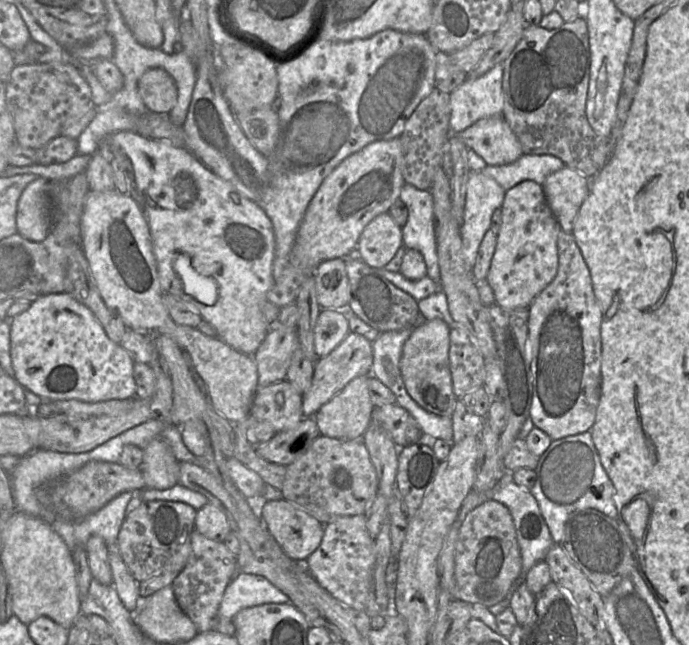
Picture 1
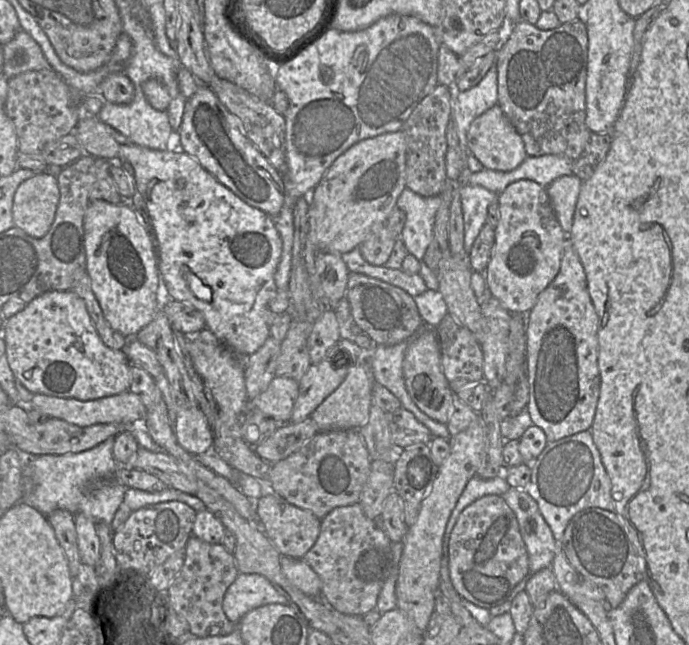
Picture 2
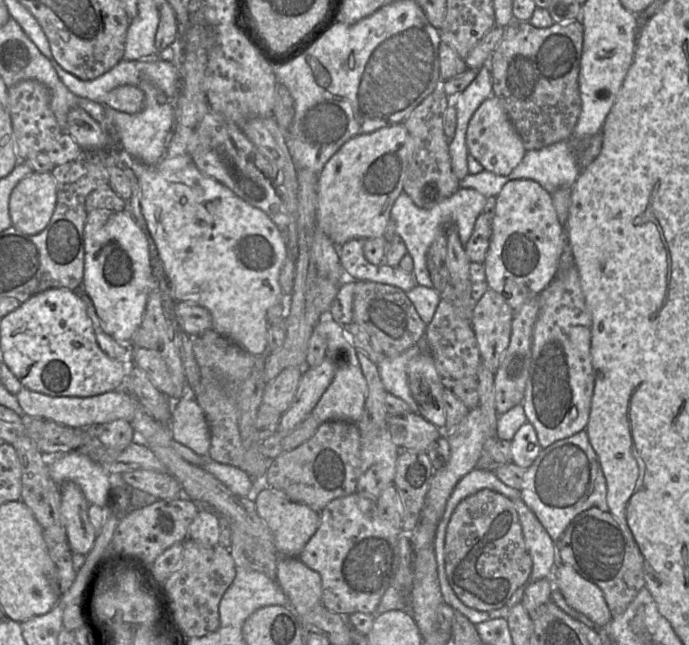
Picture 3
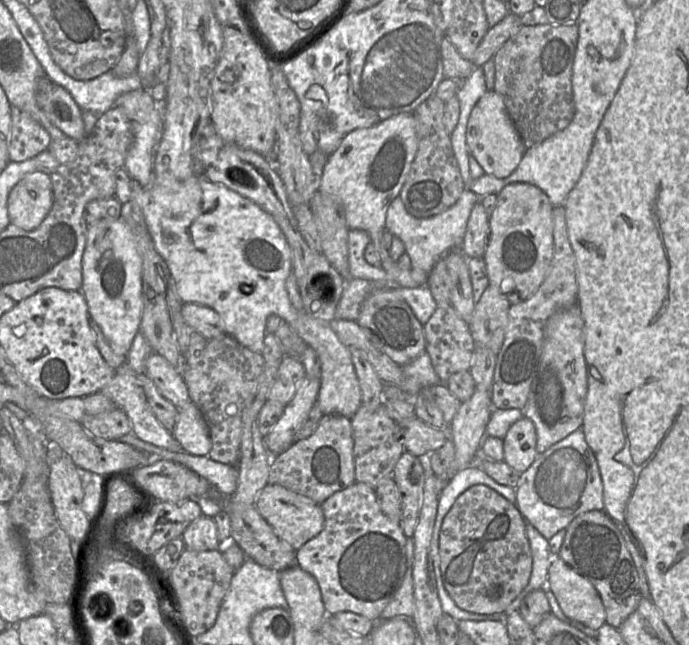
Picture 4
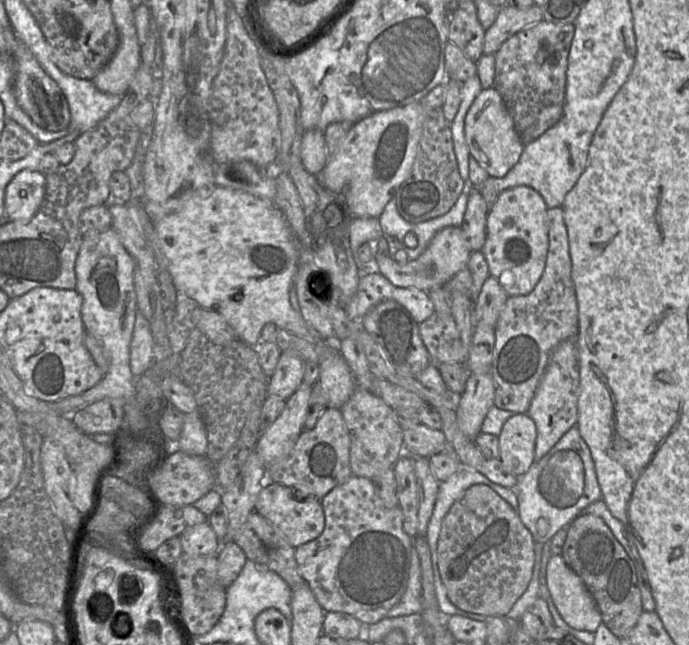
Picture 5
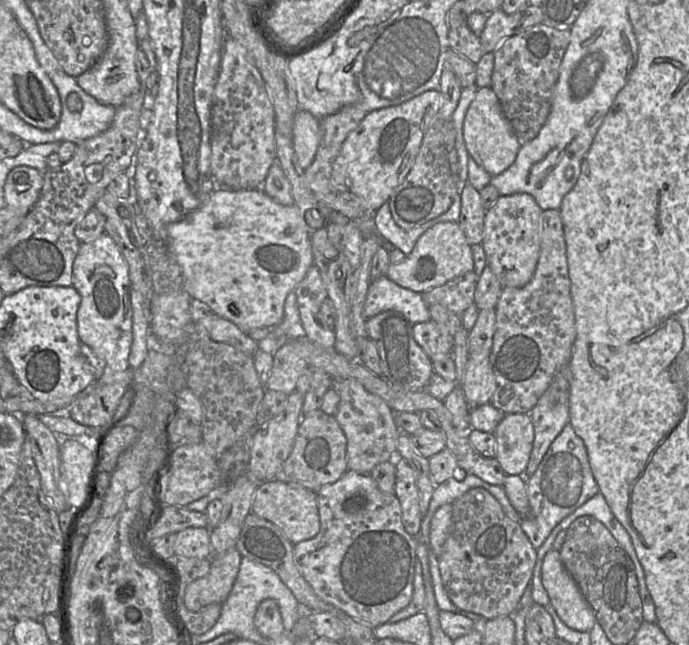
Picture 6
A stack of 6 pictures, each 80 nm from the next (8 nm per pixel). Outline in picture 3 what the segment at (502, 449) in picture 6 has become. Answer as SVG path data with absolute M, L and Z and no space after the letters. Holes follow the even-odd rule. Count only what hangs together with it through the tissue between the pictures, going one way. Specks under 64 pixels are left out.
M527 421L511 440L512 463L527 469L533 464L541 450L536 430Z

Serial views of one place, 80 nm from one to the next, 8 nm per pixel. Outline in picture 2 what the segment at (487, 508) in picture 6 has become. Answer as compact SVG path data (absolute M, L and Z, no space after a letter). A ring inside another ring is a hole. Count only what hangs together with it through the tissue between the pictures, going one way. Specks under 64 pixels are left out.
M485 495L468 505L459 515L449 539L449 573L457 593L470 603L491 609L505 602L513 588L528 574L528 553L512 509L502 496Z

